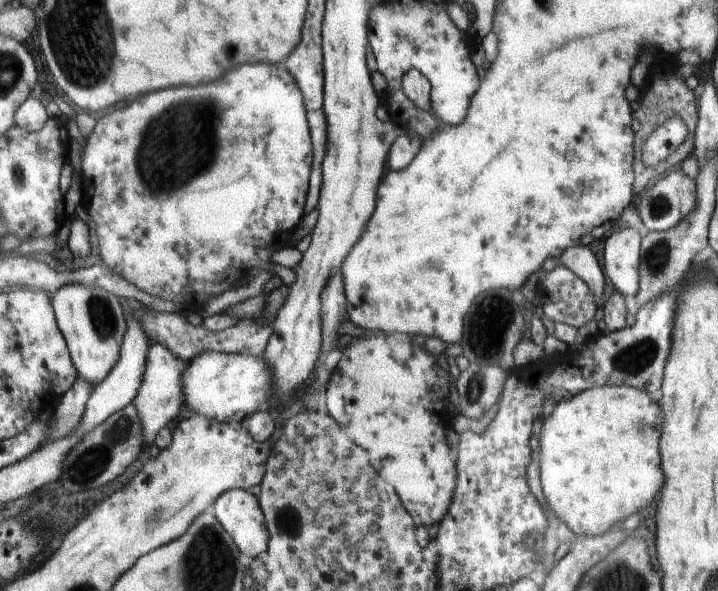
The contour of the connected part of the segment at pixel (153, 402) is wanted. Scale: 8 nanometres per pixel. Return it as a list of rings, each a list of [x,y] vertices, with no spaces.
[[[154,344],[147,354],[147,366],[144,371],[144,384],[140,390],[138,398],[135,400],[136,408],[140,411],[140,420],[144,434],[144,448],[155,440],[161,428],[164,428],[170,420],[174,420],[184,404],[184,394],[182,394],[182,372],[186,370],[187,362],[182,362],[176,358],[164,344]]]

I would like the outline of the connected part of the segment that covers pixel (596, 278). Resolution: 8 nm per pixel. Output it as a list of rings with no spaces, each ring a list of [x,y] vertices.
[[[580,244],[574,248],[567,248],[567,251],[554,261],[556,266],[564,266],[580,280],[584,280],[586,286],[592,290],[596,304],[600,304],[606,288],[606,276],[589,245]]]

